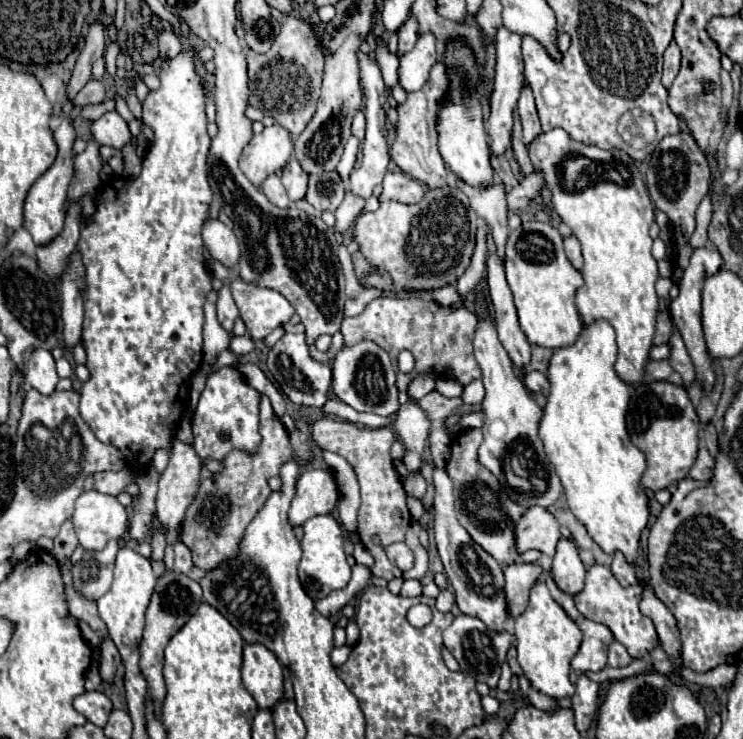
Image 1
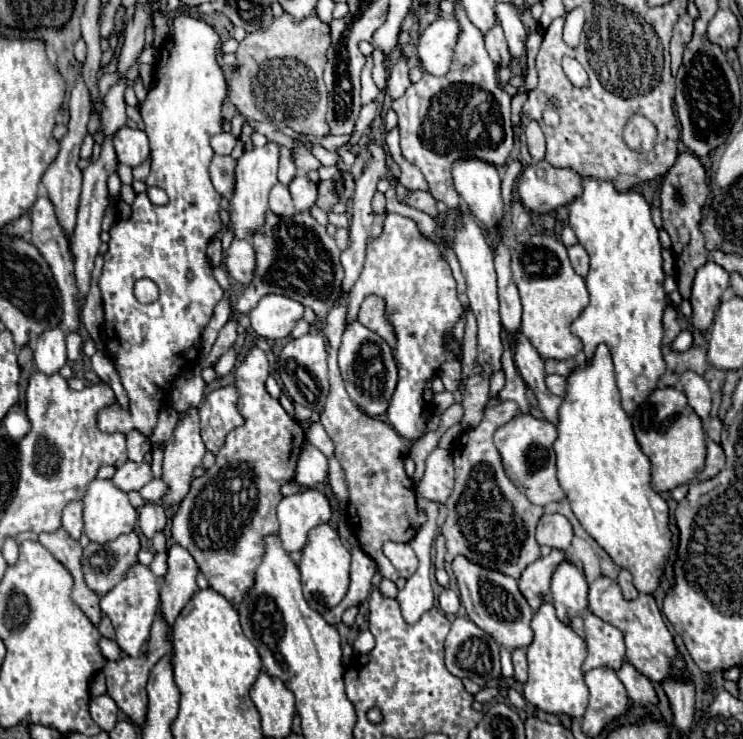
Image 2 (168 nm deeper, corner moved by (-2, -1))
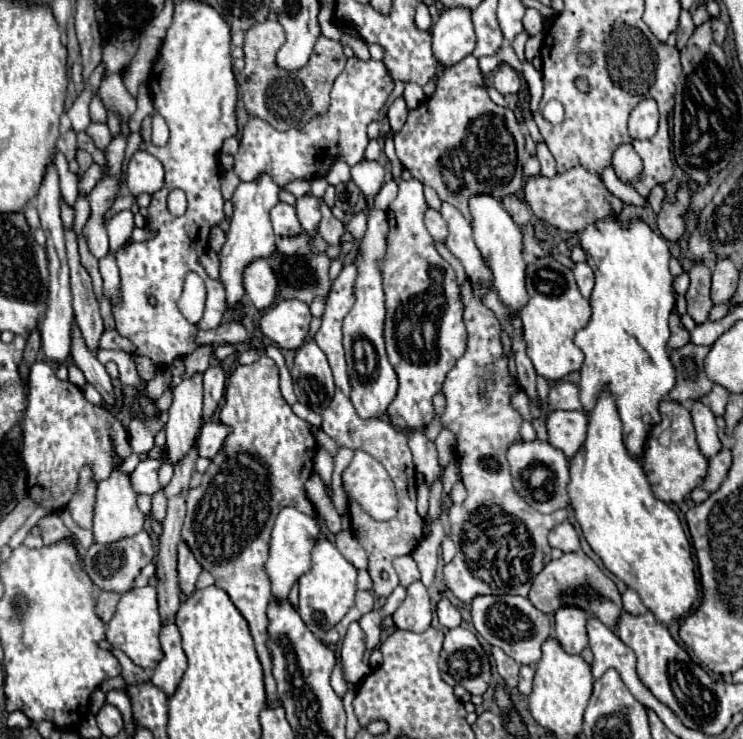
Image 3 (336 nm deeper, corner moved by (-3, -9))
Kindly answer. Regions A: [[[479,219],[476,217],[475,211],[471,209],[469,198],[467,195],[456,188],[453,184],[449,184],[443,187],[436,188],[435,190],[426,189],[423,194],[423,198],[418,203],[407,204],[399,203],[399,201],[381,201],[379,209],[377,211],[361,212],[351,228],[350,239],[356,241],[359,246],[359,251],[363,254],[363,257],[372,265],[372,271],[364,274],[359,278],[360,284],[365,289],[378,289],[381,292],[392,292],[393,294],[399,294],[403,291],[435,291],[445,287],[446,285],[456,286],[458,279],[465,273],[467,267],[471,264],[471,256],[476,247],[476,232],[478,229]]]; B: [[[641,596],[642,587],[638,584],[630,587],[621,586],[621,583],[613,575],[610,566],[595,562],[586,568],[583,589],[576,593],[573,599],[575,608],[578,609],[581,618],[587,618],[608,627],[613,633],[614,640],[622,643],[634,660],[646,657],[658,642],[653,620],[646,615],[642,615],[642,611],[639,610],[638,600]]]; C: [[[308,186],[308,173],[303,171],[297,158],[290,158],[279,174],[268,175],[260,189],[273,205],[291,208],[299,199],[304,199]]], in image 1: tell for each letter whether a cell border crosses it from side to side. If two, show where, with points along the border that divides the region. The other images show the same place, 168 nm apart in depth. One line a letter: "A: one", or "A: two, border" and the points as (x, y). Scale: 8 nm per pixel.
A: one
B: one
C: two, border (279, 174), (288, 198), (293, 203)

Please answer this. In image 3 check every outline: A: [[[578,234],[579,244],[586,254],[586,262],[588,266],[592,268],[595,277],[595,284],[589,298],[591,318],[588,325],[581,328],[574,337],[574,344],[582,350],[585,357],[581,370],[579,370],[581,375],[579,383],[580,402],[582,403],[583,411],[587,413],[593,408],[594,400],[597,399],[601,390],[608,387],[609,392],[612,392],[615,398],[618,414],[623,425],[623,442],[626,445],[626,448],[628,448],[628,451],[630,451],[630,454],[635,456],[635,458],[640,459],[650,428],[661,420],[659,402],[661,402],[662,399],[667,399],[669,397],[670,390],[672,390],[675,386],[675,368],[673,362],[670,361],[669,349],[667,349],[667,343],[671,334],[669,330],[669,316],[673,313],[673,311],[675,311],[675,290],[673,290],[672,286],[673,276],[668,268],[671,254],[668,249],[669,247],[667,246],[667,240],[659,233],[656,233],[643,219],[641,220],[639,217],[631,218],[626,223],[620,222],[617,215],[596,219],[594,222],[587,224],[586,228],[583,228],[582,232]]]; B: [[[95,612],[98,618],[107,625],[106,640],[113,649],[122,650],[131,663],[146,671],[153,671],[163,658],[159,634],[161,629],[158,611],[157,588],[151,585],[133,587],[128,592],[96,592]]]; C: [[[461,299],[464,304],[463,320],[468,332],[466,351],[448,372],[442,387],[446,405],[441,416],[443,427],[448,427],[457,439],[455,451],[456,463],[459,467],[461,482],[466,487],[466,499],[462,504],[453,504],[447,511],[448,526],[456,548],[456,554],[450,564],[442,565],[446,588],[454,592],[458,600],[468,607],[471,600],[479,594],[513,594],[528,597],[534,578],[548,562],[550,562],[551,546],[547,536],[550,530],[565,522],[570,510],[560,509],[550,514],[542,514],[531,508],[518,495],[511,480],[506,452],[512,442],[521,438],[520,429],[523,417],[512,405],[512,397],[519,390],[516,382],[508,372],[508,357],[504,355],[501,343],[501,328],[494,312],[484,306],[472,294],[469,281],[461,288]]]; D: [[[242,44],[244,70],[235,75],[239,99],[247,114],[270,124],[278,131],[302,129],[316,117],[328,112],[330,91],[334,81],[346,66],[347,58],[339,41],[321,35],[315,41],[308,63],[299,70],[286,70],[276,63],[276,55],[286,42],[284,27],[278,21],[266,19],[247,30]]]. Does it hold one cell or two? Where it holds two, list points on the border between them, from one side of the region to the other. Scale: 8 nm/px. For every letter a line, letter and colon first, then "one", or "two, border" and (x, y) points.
A: one
B: two, border (121, 594), (118, 597), (113, 616), (107, 624)
C: one
D: one

